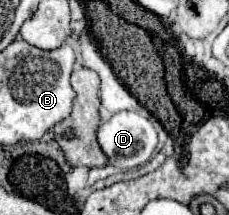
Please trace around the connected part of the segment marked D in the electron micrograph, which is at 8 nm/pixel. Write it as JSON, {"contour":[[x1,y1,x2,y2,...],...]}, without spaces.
{"contour":[[120,111,98,129,98,143,110,163,120,169,144,165,156,145,158,133,154,125,132,111]]}

